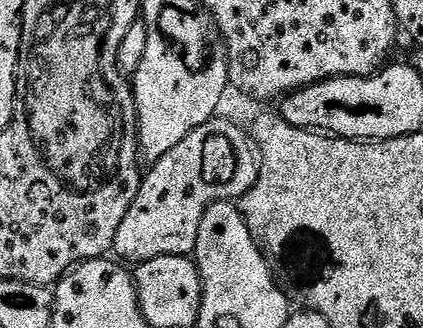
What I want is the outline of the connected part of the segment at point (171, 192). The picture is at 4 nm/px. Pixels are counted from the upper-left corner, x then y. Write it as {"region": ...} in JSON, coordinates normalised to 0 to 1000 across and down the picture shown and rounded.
{"region":[[[513,351],[478,375],[478,387],[459,387],[449,412],[440,412],[440,424],[421,436],[421,448],[392,460],[383,485],[357,494],[352,515],[359,518],[338,530],[326,595],[317,619],[307,619],[307,643],[298,643],[298,668],[288,668],[288,692],[279,692],[279,716],[265,744],[272,780],[293,802],[329,802],[383,777],[440,784],[461,774],[478,655],[487,655],[487,643],[511,613],[548,613],[586,588],[615,540],[617,500],[608,445],[579,384],[574,393],[572,384],[537,369],[527,351]]]}

